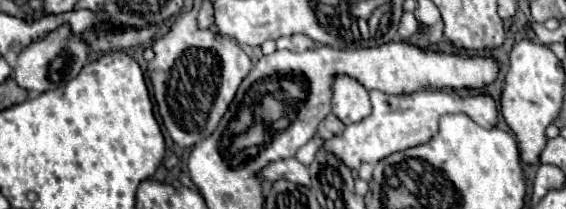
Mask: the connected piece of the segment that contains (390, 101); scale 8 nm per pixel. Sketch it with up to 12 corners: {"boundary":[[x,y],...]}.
{"boundary":[[370,91],[326,147],[350,167],[428,143],[446,113],[492,129],[492,95]]}

